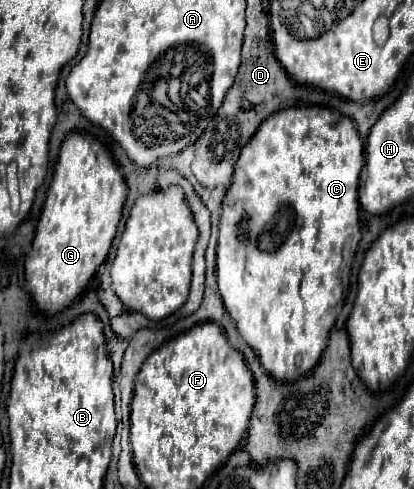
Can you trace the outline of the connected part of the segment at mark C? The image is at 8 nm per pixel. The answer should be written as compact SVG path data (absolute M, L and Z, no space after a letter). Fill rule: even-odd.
M296 104L284 110L278 110L272 114L272 118L266 118L256 134L248 140L248 146L244 146L236 170L234 170L234 180L232 186L228 188L224 202L222 202L222 216L220 216L220 238L218 238L218 250L216 250L216 268L218 268L218 290L222 294L222 302L236 320L236 328L240 330L240 336L248 346L254 348L258 354L262 366L266 372L272 374L272 378L290 382L306 372L310 372L316 362L322 356L322 350L328 344L328 332L336 322L336 316L342 308L342 286L348 280L350 264L354 260L354 252L360 242L360 204L358 204L358 176L364 166L364 142L362 136L356 130L356 124L352 118L342 116L336 110L322 108L322 106L306 106L306 104Z

